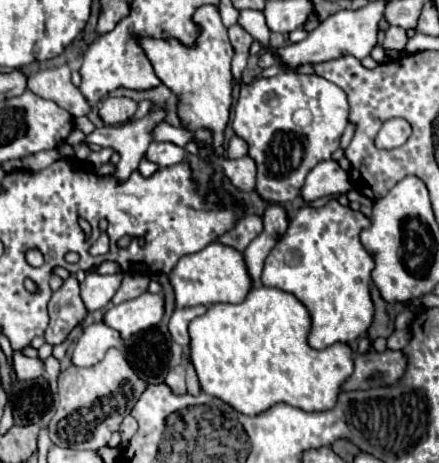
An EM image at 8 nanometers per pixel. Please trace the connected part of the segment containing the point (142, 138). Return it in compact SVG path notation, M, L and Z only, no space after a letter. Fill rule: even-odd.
M158 106L140 120L130 120L120 126L96 128L86 138L86 142L98 144L102 148L112 148L114 152L120 154L120 162L114 174L118 182L124 182L124 178L128 178L128 174L132 174L132 170L138 168L142 156L148 150L148 144L154 140L152 138L154 128L160 122L164 122L164 118L166 118L166 108Z

